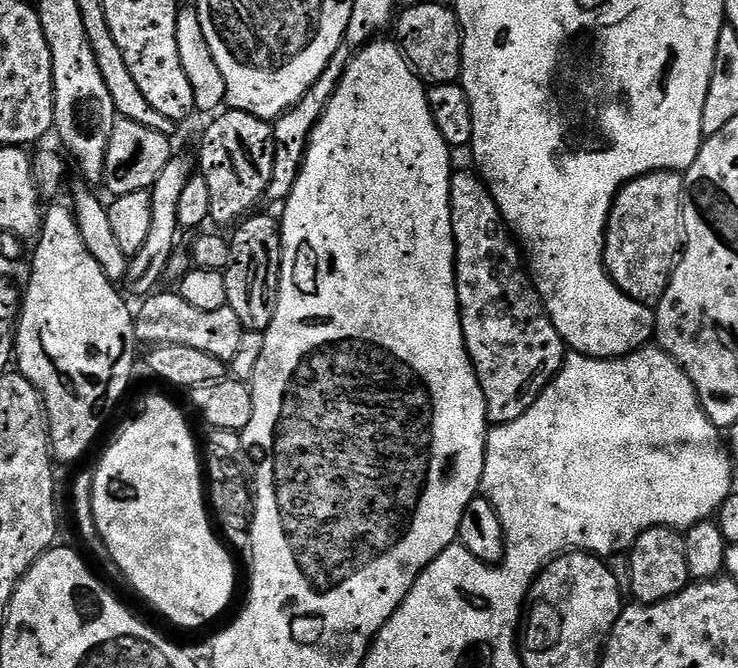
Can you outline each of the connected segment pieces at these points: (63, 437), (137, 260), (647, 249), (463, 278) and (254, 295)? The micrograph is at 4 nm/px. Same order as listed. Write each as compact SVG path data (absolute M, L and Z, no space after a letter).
M68 203L54 204L49 210L43 213L42 227L40 235L35 237L36 253L32 256L32 274L28 278L28 289L22 292L22 311L18 316L18 323L14 328L14 364L31 384L38 389L40 397L44 400L44 414L48 417L48 443L52 450L52 455L57 461L64 464L72 464L75 460L80 460L92 448L92 443L100 436L100 427L104 424L104 415L119 402L124 396L124 391L128 388L128 383L132 380L132 371L136 368L136 348L138 341L136 338L136 321L133 309L128 309L126 301L120 297L117 285L98 266L94 254L86 250L86 242L82 238L82 230L76 221L76 213Z
M173 158L166 166L166 170L162 170L158 182L150 190L152 194L150 235L146 238L146 246L142 246L142 250L138 250L138 254L131 257L126 277L129 290L134 295L140 296L139 298L147 298L161 287L160 279L162 281L165 279L172 253L177 251L176 232L181 231L178 222L178 198L186 187L189 175L187 162L180 158Z
M647 172L622 182L608 215L608 231L600 260L618 294L655 309L666 294L686 240L684 178L680 172Z
M475 171L453 172L450 182L450 210L456 243L456 293L460 303L464 344L468 347L472 369L484 391L489 421L493 425L509 424L522 418L522 414L526 414L526 410L534 406L536 399L560 372L564 365L566 345L542 298L536 293L532 277L526 271L521 249L505 224L496 199Z
M274 215L247 217L230 236L232 261L224 272L228 307L238 314L242 326L249 332L265 333L276 313L280 297L280 264L282 262L282 234L280 221Z

